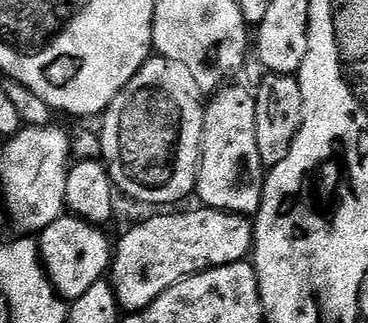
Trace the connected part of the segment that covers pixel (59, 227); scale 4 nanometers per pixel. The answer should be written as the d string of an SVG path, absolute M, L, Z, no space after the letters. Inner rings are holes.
M71 214L58 217L50 226L39 233L40 262L43 264L50 282L54 286L56 295L66 302L82 298L94 282L105 279L109 271L112 254L114 251L113 241L108 241L103 227L88 224L84 220Z

